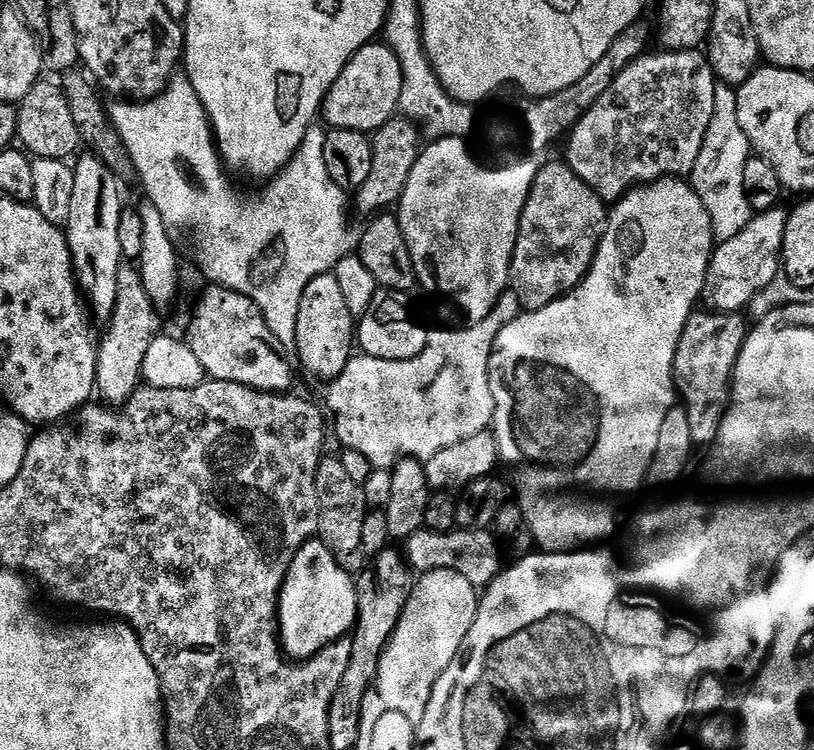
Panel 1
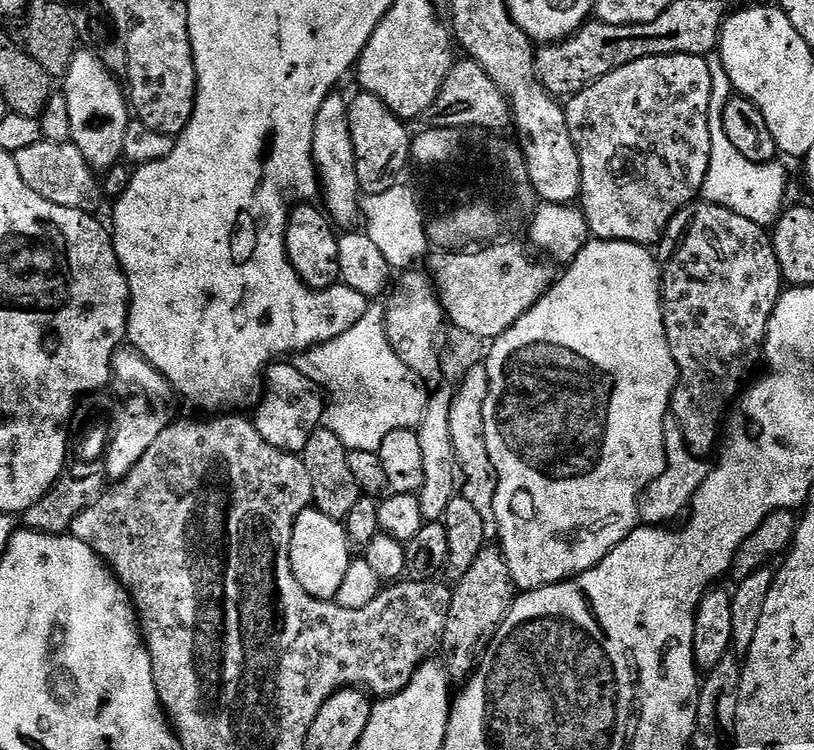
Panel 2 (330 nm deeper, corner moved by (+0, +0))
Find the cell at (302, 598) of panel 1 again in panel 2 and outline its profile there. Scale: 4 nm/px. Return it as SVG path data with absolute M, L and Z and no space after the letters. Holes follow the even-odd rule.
M315 506L298 514L290 538L290 566L294 570L294 578L298 578L298 583L308 596L335 601L338 586L342 586L342 578L346 578L346 570L353 559L354 552L341 521L322 514Z

